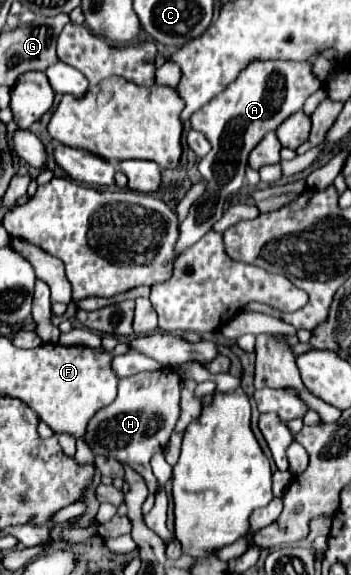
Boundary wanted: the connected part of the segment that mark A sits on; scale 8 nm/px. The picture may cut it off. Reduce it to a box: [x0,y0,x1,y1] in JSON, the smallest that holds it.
[175,60,325,254]

